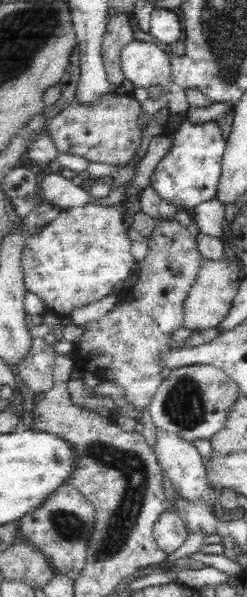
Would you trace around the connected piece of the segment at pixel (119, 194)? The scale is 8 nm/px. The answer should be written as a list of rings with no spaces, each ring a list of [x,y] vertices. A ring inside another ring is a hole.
[[[47,175],[43,181],[41,181],[41,199],[43,201],[49,201],[51,205],[55,205],[57,209],[65,211],[65,209],[71,209],[71,207],[81,207],[81,205],[87,205],[89,201],[103,201],[103,205],[115,205],[119,201],[125,201],[127,199],[127,185],[119,187],[119,189],[113,189],[109,193],[109,197],[105,199],[93,199],[89,193],[87,193],[87,187],[81,185],[73,185],[71,179],[65,179],[61,175]]]

